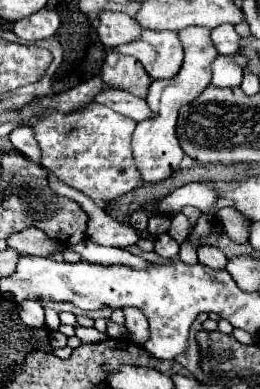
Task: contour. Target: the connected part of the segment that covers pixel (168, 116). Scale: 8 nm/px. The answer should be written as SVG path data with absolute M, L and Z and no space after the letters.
M184 28L180 30L180 40L184 46L184 64L180 72L170 78L170 80L154 80L148 88L146 102L152 108L154 116L150 120L138 122L134 134L132 134L132 152L134 152L134 162L140 172L140 178L144 184L158 184L172 176L172 172L178 170L180 160L184 158L184 152L178 144L176 138L176 120L178 120L178 110L180 106L186 106L192 102L200 90L204 90L210 84L210 62L218 54L216 48L210 42L210 30L208 28Z

